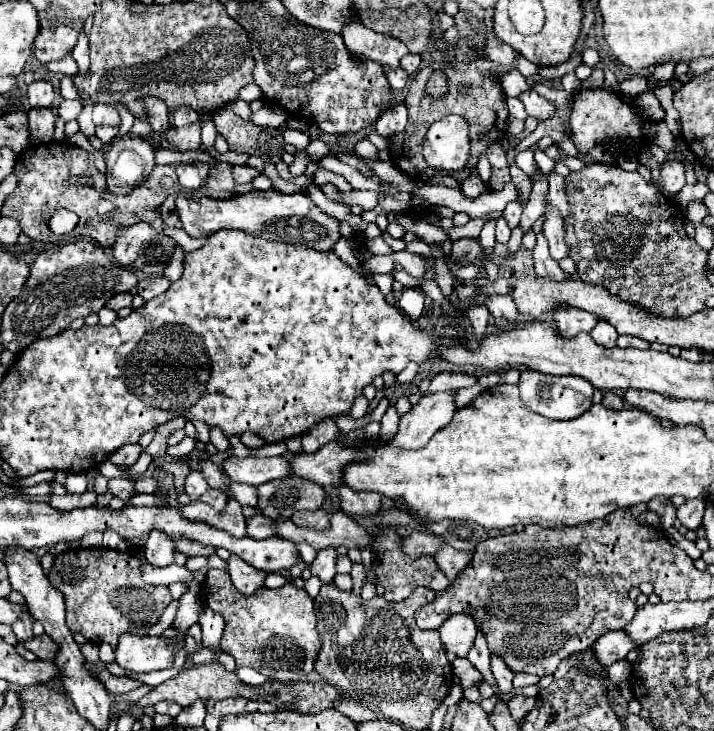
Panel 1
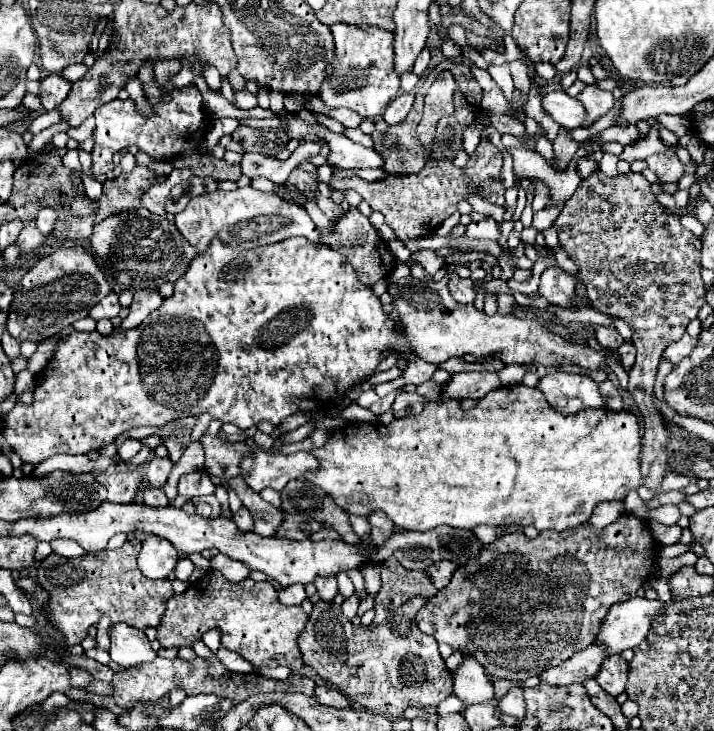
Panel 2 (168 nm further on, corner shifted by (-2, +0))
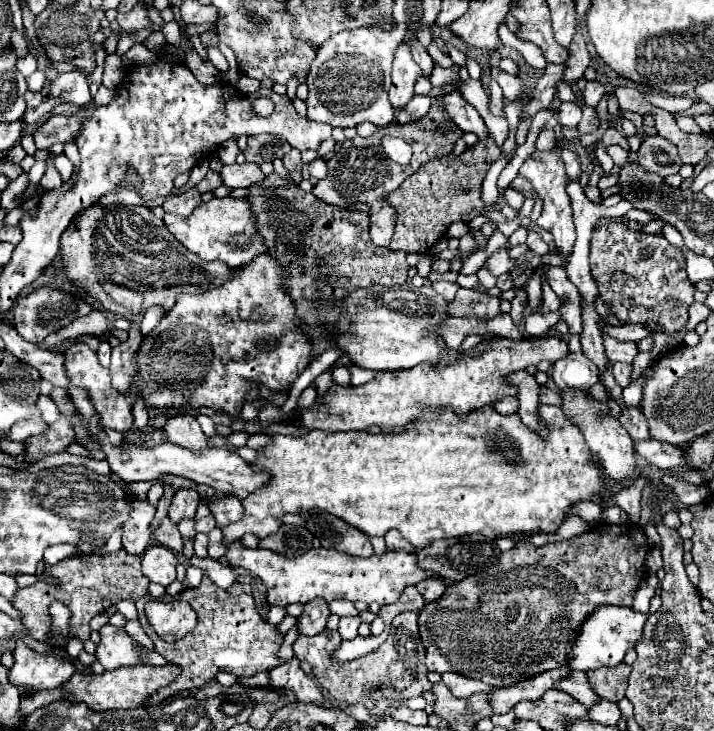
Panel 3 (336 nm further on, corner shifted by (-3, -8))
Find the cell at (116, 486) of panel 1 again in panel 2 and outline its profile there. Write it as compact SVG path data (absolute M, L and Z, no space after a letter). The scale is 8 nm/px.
M145 488L145 496L143 498L145 498L145 504L151 506L151 508L165 508L165 506L169 506L167 496L165 496L163 490L147 490Z

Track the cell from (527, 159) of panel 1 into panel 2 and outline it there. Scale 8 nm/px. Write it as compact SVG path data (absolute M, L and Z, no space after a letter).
M493 114L493 116L491 116L491 126L495 126L499 132L511 132L511 134L521 136L521 138L527 136L525 126L519 124L517 120L509 118L507 114Z

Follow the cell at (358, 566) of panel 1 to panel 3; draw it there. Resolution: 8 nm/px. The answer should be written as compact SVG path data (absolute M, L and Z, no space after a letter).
M354 616L354 618L340 618L340 626L338 626L338 632L344 640L350 640L350 638L356 638L358 636L358 626L360 626L360 616Z

